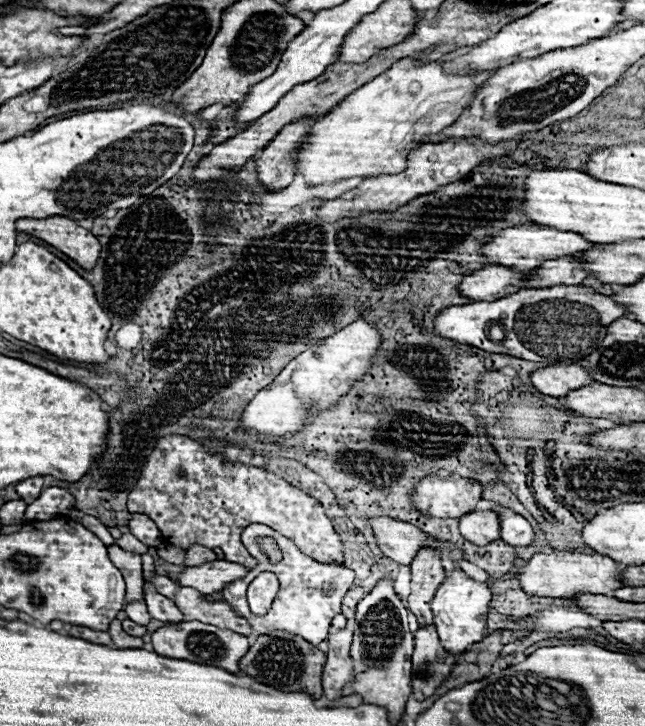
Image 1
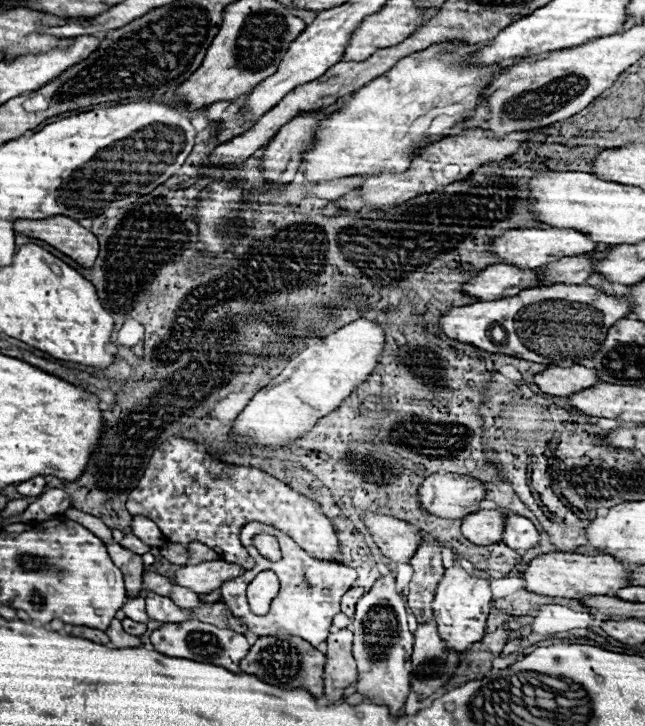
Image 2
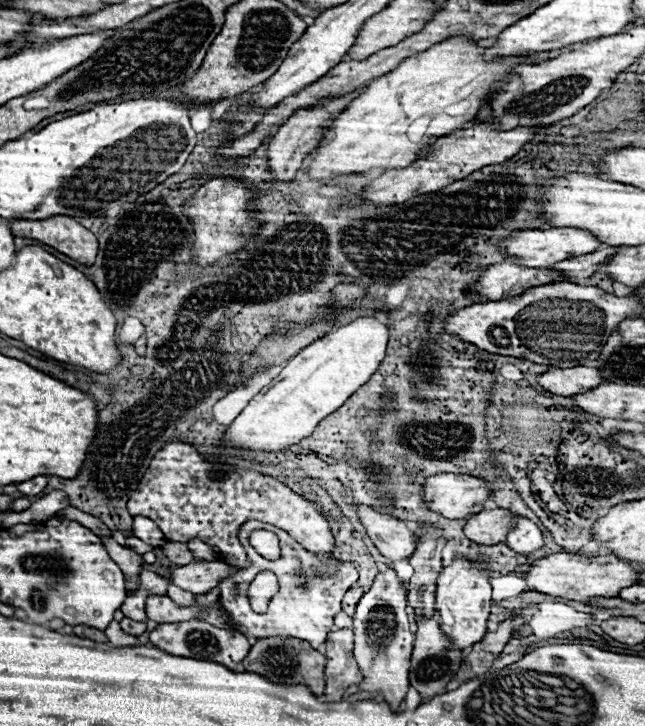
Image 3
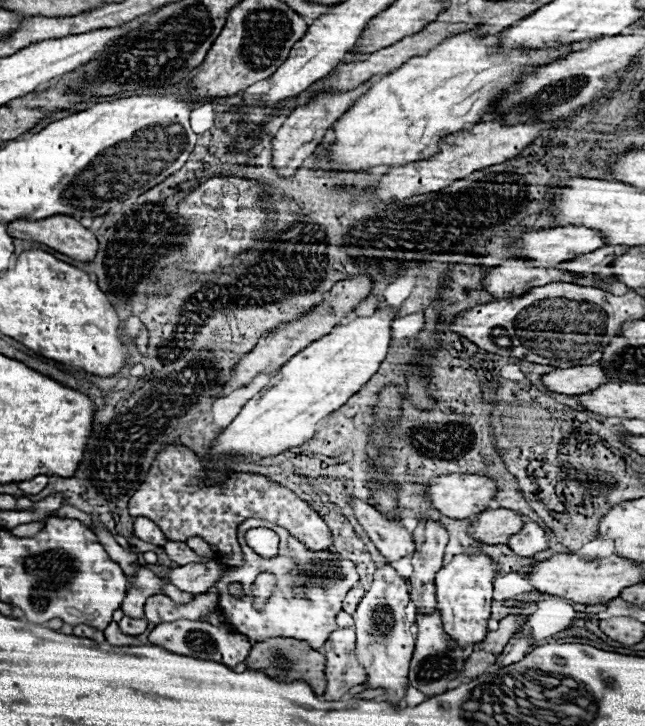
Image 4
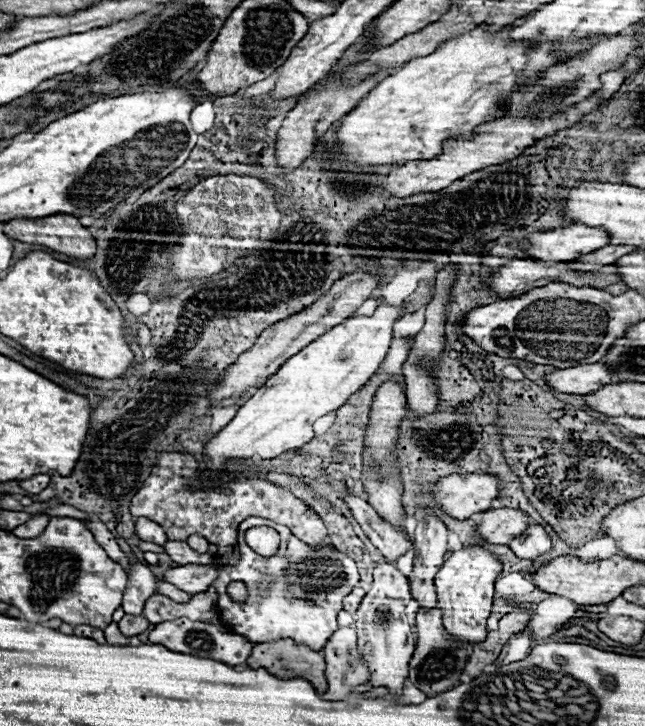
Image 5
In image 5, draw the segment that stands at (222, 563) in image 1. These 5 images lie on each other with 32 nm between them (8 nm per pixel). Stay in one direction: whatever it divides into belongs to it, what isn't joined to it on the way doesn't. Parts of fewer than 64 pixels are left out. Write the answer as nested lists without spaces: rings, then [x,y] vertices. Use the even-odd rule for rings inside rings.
[[[186,564],[186,566],[174,566],[170,570],[164,572],[166,582],[174,584],[176,588],[188,592],[188,594],[198,594],[198,592],[206,592],[210,588],[210,584],[216,578],[216,566],[214,564]]]

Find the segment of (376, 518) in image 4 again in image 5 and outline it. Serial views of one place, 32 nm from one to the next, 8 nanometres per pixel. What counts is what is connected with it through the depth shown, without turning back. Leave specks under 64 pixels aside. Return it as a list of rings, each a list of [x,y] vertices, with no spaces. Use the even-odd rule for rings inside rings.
[[[344,494],[342,500],[350,508],[352,516],[360,524],[360,528],[364,530],[368,540],[386,556],[386,560],[394,562],[408,550],[412,550],[412,542],[406,536],[406,532],[398,532],[390,524],[386,524],[362,496]]]

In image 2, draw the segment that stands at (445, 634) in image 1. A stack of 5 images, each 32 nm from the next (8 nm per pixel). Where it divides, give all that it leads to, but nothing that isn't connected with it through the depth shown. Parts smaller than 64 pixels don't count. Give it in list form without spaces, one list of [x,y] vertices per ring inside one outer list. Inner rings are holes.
[[[454,562],[452,568],[444,570],[432,606],[434,606],[434,618],[438,622],[440,636],[446,640],[448,648],[462,652],[470,648],[470,644],[482,640],[482,636],[486,634],[486,618],[490,612],[490,602],[492,602],[492,592],[488,580],[466,572],[460,566],[460,562]]]

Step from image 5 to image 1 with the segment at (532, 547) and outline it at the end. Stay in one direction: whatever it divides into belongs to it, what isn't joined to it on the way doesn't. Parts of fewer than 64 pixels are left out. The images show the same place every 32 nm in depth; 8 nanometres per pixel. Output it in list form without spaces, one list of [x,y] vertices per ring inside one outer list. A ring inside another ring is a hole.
[[[480,500],[476,506],[476,510],[492,510],[498,512],[502,518],[502,540],[514,548],[526,548],[534,542],[534,528],[530,526],[530,522],[526,518],[522,518],[520,514],[512,512],[510,508],[498,506],[495,502],[489,500]]]

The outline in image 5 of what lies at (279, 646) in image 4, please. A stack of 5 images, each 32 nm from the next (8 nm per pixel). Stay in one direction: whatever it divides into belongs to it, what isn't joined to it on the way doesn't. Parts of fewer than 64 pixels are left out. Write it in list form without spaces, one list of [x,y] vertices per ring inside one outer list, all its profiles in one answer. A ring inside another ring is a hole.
[[[290,638],[254,644],[246,664],[250,668],[266,668],[270,674],[280,678],[306,678],[318,694],[324,694],[328,688],[324,676],[324,656],[304,644],[296,644]]]

